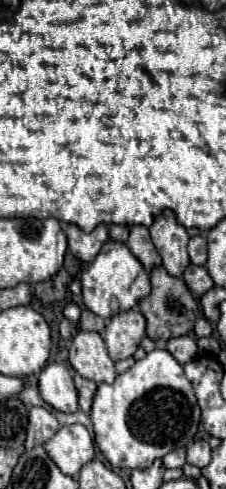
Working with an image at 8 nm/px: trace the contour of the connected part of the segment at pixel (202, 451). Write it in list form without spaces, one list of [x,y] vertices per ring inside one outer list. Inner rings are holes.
[[[196,440],[188,448],[188,462],[198,466],[198,468],[204,468],[204,466],[210,464],[210,446],[208,446],[208,440]]]

